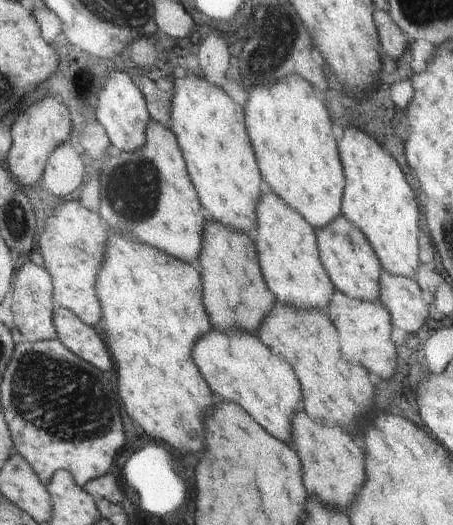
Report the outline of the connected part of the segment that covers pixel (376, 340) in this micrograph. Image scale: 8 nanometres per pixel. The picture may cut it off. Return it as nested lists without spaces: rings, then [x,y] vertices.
[[[337,291],[332,296],[331,304],[327,310],[333,310],[331,316],[337,324],[337,328],[341,328],[341,348],[345,348],[345,360],[355,362],[363,368],[369,368],[371,372],[375,372],[381,378],[389,378],[395,372],[395,362],[397,362],[397,350],[395,344],[391,340],[391,317],[388,308],[380,301],[359,300],[347,296],[344,292]]]

